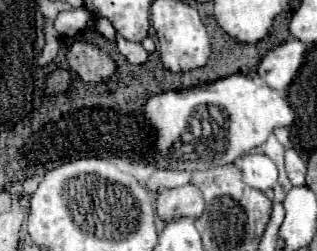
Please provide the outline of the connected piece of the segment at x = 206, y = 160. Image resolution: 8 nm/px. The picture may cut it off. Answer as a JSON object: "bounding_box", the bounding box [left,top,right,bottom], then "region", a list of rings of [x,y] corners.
{"bounding_box":[144,75,294,171],"region":[[[230,75],[214,83],[184,91],[160,93],[144,105],[148,123],[156,129],[156,167],[196,171],[234,163],[252,147],[260,147],[276,127],[290,127],[294,111],[278,91],[244,75]]]}

